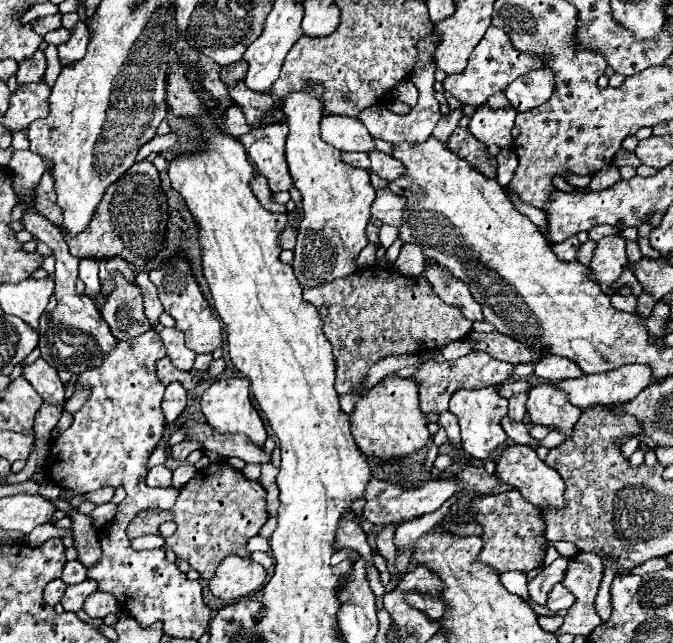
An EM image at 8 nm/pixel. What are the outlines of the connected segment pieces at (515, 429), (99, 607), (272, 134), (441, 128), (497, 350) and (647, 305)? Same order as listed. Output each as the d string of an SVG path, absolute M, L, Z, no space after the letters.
M504 417L504 419L502 419L502 427L504 427L506 435L508 435L514 443L518 443L518 445L534 445L534 443L538 443L538 441L530 435L526 423L516 423L516 421L510 421L508 417Z
M96 591L92 593L86 603L84 603L84 611L90 615L90 617L100 617L104 619L108 613L118 613L120 611L120 605L116 603L116 597L114 595L108 595L104 591Z
M272 123L240 137L246 153L256 165L256 171L268 179L270 191L290 191L294 185L284 157L286 135L286 123Z
M456 109L456 111L450 111L450 115L442 117L434 129L434 137L440 141L440 143L448 143L448 137L452 135L452 131L458 127L458 121L462 119L462 109Z
M472 331L468 337L472 337L476 341L474 349L486 351L488 355L492 355L500 361L506 361L510 365L534 363L540 359L540 351L532 351L530 345L516 343L516 339L508 339L508 335L500 335L498 331L492 331L492 333Z
M644 291L640 297L638 297L638 313L642 315L642 317L648 317L650 315L650 311L652 311L652 307L654 307L654 299Z

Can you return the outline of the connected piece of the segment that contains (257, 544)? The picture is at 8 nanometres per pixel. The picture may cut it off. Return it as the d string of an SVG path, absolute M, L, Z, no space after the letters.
M256 535L256 537L250 537L248 539L246 549L248 549L248 553L254 553L254 551L270 551L270 545L268 545L268 541L264 537Z

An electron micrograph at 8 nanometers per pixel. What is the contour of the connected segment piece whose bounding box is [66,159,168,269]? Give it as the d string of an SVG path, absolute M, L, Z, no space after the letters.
M144 159L134 163L116 183L112 183L94 213L92 223L74 239L68 239L70 253L78 259L108 259L122 257L138 269L156 257L162 249L162 239L166 233L168 205L166 195L160 189L160 177L152 161Z

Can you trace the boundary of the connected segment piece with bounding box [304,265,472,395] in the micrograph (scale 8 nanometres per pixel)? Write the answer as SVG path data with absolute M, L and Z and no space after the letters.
M364 267L348 277L334 279L332 283L324 283L314 289L304 291L304 299L314 303L324 317L324 335L332 343L334 357L336 357L336 391L352 393L356 389L364 387L364 377L368 369L388 357L388 355L402 355L402 353L420 353L420 351L432 351L448 345L450 341L464 339L472 331L472 321L462 315L458 307L446 305L432 285L426 281L424 275L420 277L406 277L400 275L392 267Z

